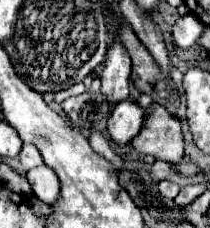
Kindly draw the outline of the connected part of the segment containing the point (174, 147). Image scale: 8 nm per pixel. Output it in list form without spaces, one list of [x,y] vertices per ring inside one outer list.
[[[152,103],[146,109],[142,131],[130,143],[142,155],[154,155],[156,159],[170,161],[174,165],[184,157],[180,121],[158,103]]]

